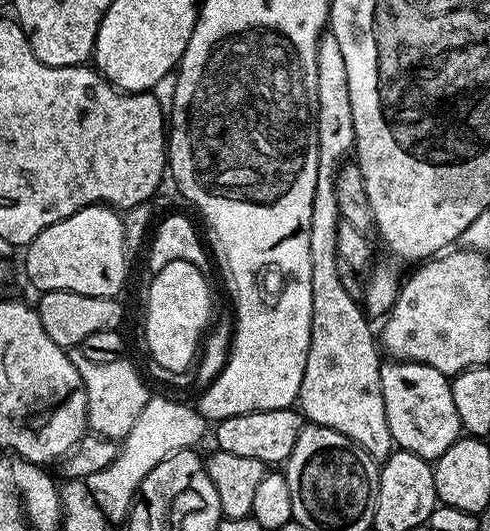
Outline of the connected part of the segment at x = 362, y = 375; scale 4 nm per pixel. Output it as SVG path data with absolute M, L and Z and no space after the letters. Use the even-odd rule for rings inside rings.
M330 33L321 35L318 45L316 128L318 181L310 213L312 328L298 407L309 424L334 429L350 437L350 441L357 443L371 459L383 461L392 454L394 444L390 425L386 425L386 409L382 401L382 358L378 339L374 327L372 331L367 323L369 320L363 306L342 289L337 276L336 246L338 225L342 220L336 196L336 173L341 162L353 154L356 138L354 112L350 105L350 81L346 81L346 61L338 41Z

